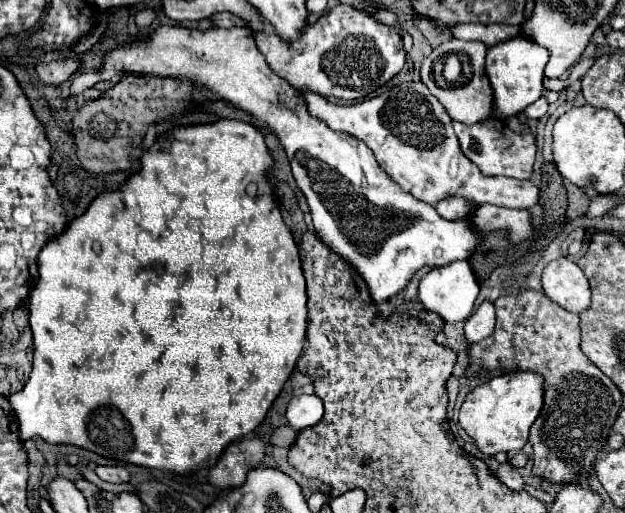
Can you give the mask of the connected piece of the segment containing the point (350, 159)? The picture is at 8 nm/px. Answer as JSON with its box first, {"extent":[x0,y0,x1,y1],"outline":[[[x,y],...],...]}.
{"extent":[71,26,477,304],"outline":[[[161,26],[149,40],[121,46],[107,54],[97,76],[85,74],[75,78],[71,94],[77,96],[95,82],[109,80],[119,70],[185,76],[265,122],[287,152],[295,182],[309,202],[319,240],[357,268],[377,304],[399,294],[419,268],[445,266],[471,256],[477,242],[473,226],[467,220],[451,222],[441,218],[433,206],[419,202],[393,184],[393,180],[381,172],[369,146],[355,136],[331,130],[323,120],[311,116],[301,92],[269,68],[265,56],[257,50],[253,36],[245,32],[245,28],[211,28],[199,32]]]}

